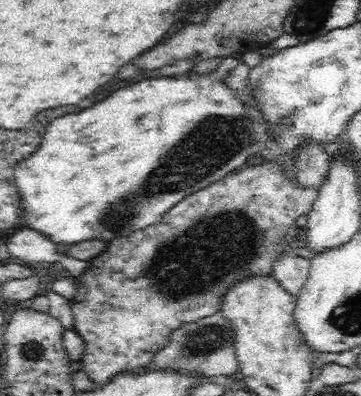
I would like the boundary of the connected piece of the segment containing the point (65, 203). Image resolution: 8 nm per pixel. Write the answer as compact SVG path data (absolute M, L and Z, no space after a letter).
M230 56L223 58L209 74L144 79L114 91L108 99L90 109L54 119L48 125L38 151L16 167L24 215L22 227L46 233L46 237L56 244L72 245L94 238L108 243L118 236L126 237L133 231L159 223L186 195L192 195L251 163L254 151L252 124L242 101L226 86L226 75L238 62Z

